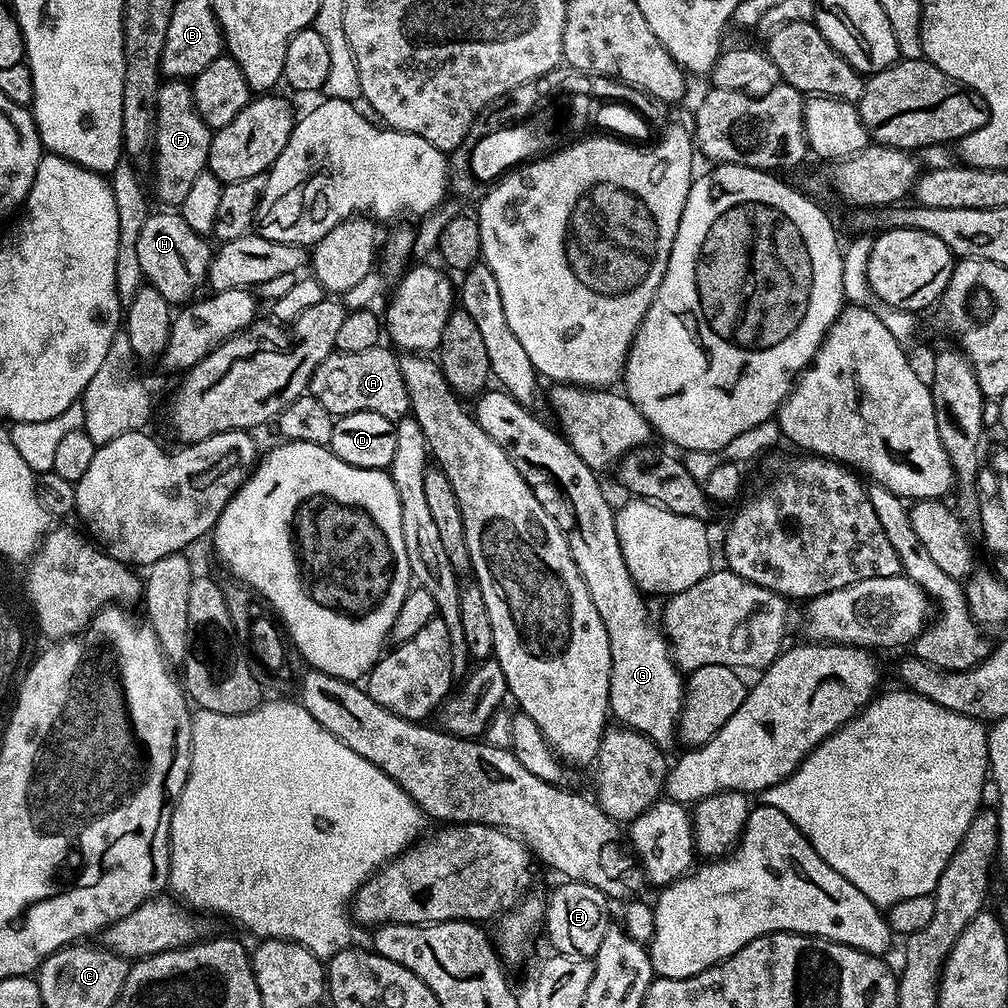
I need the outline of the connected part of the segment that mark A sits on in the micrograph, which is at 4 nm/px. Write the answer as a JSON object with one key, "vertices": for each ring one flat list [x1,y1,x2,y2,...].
{"vertices":[[379,344,354,352,332,351,311,375,309,395,322,403,334,418,370,411,395,422,409,415,411,404,402,381,399,357,391,347,388,349,385,346]]}

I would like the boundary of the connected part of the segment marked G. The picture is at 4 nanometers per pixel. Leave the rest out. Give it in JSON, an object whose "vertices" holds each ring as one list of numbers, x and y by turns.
{"vertices":[[485,390,475,397,474,415,478,426,506,450,506,458,514,462,514,470,522,474,526,486,542,502,542,510,558,522,558,530,566,538,570,546,570,554,582,574,582,582,586,582,586,590,590,590,590,602,598,609,598,618,602,618,602,626,606,626,606,634,610,638,610,694,608,695,609,711,623,727,649,736,661,748,675,743,680,712,684,706,686,680,676,662,672,658,672,650,668,637,664,635,661,625,652,621,648,613,645,593,634,582,630,570,626,566,626,558,622,558,622,546,618,542,616,529,616,513,613,505,608,505,604,492,600,489,601,477,592,471,578,454,574,454,572,445,551,423,543,424,525,405,519,404,512,395,503,390]]}

